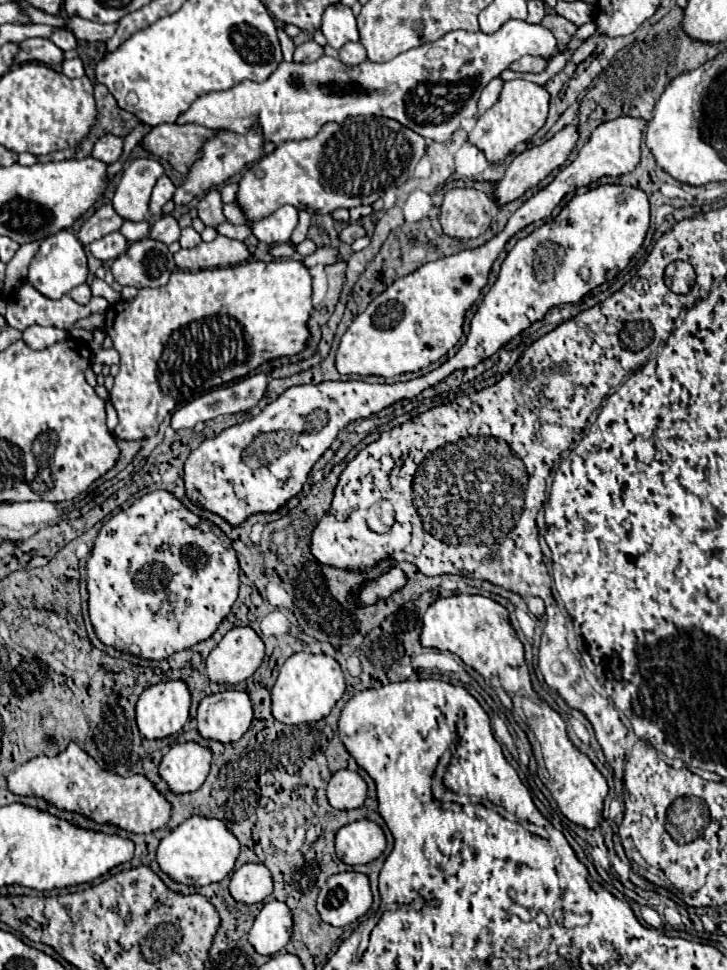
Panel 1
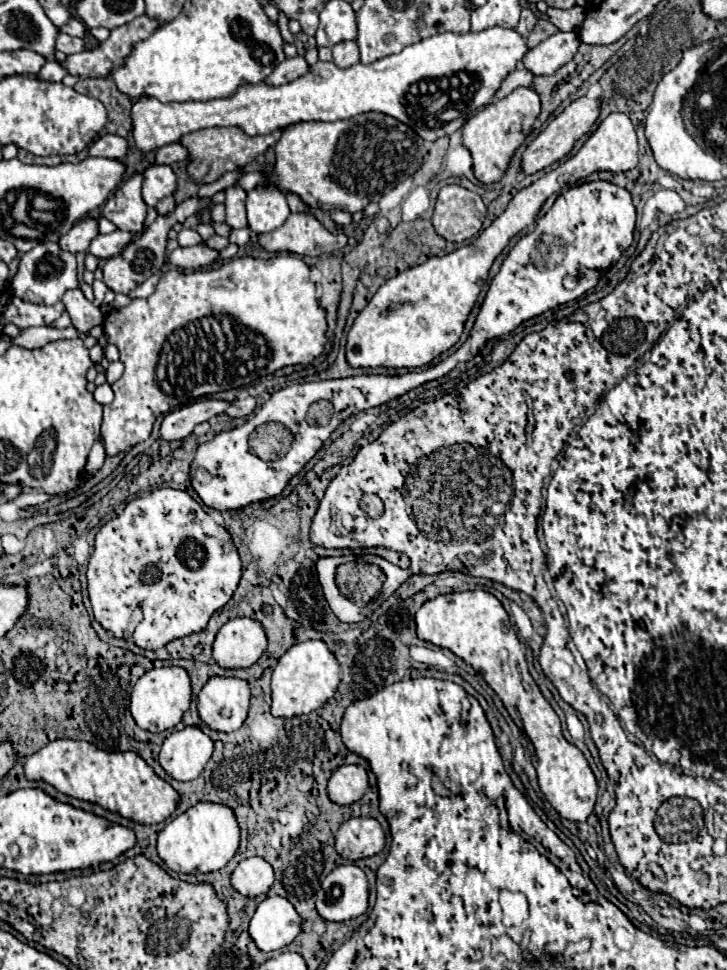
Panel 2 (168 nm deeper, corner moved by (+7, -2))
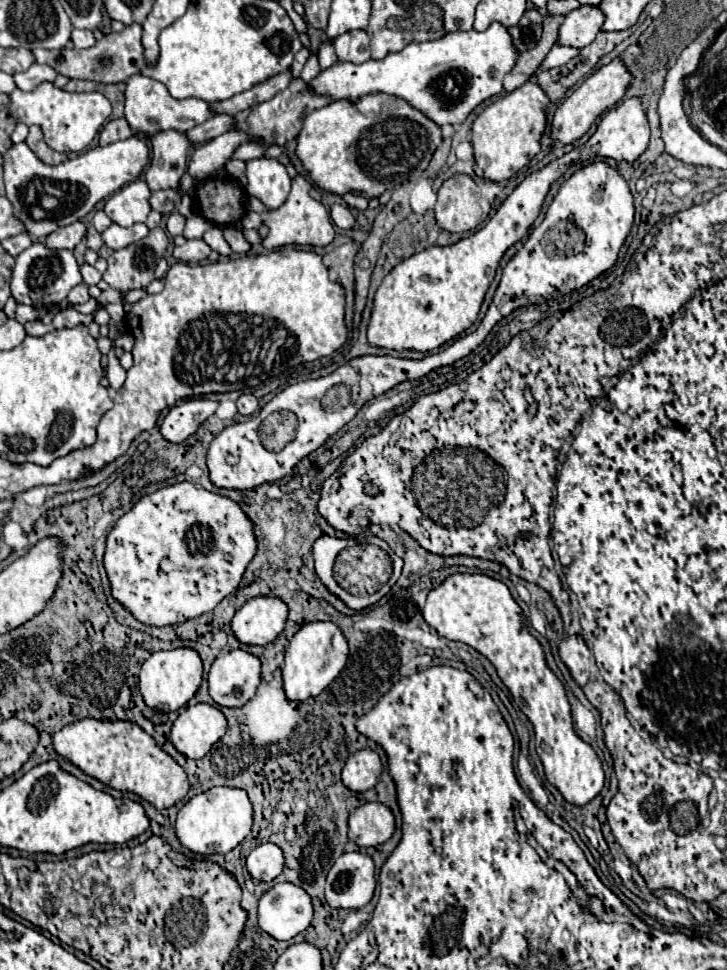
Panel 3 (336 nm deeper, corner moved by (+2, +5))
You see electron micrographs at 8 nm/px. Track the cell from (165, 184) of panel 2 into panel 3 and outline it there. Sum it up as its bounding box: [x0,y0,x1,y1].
[145,130,191,192]

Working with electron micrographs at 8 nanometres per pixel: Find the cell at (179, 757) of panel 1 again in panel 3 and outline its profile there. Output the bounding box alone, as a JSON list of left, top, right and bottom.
[171,702,227,758]

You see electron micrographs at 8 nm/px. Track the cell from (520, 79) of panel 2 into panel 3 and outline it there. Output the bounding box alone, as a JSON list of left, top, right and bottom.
[541,44,579,70]

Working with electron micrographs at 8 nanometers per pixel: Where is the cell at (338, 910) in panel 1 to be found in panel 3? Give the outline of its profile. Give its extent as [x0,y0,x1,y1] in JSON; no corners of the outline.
[325,852,375,908]

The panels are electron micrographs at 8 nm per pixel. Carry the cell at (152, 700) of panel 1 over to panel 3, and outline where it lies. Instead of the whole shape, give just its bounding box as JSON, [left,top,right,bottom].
[139,648,203,712]

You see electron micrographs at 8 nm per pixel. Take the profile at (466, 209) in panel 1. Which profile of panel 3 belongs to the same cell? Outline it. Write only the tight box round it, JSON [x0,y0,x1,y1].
[435,174,489,232]

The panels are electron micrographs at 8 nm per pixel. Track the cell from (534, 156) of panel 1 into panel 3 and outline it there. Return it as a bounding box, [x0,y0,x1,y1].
[551,58,633,144]

